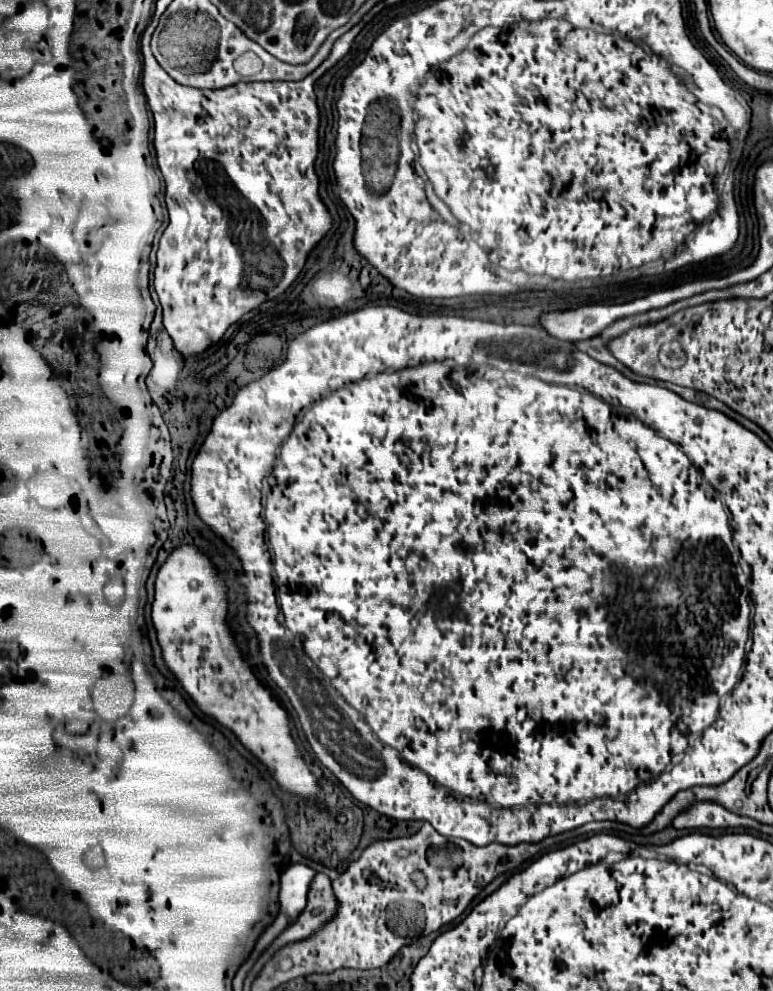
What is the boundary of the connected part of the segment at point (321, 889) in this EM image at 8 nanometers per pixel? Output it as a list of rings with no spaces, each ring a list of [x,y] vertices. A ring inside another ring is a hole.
[[[318,874],[312,882],[310,898],[308,898],[306,910],[302,912],[302,918],[298,918],[298,922],[294,922],[286,930],[286,934],[280,934],[280,938],[274,940],[274,944],[254,964],[252,974],[256,974],[282,946],[310,938],[314,932],[318,932],[322,926],[326,926],[336,916],[336,912],[338,912],[338,898],[334,896],[332,880],[326,874]]]

